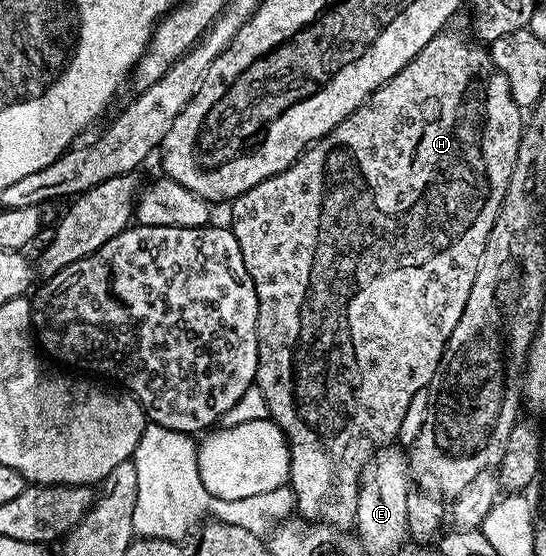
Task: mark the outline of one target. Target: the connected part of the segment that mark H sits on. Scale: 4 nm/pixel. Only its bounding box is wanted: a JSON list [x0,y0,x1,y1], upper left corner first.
[229,29,525,529]

